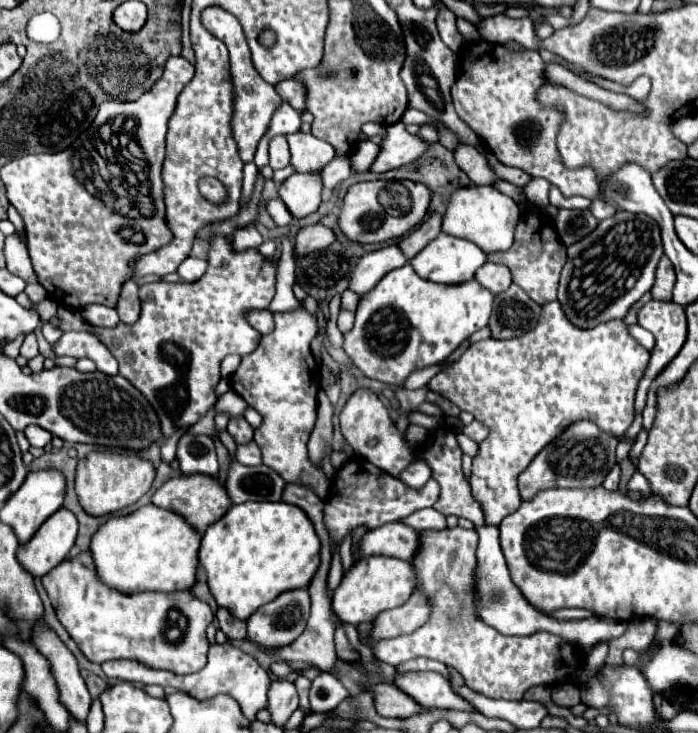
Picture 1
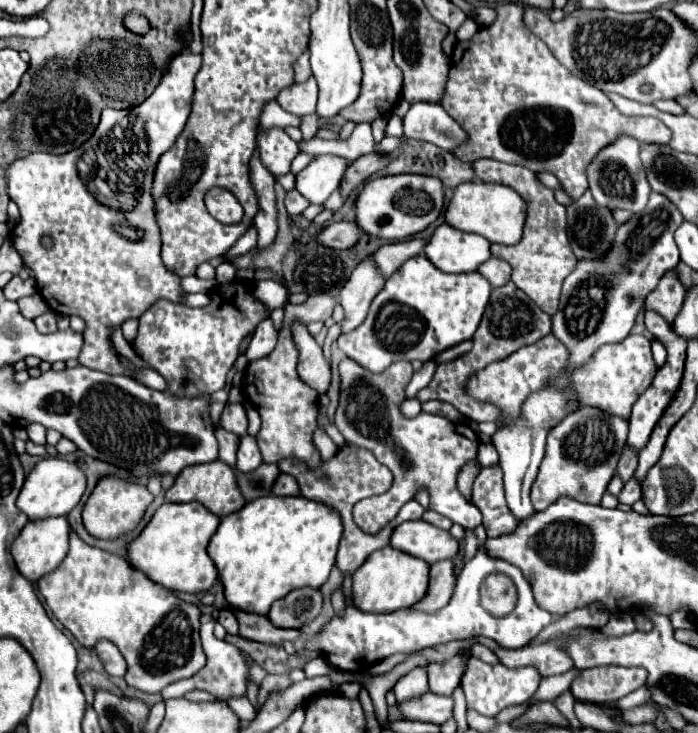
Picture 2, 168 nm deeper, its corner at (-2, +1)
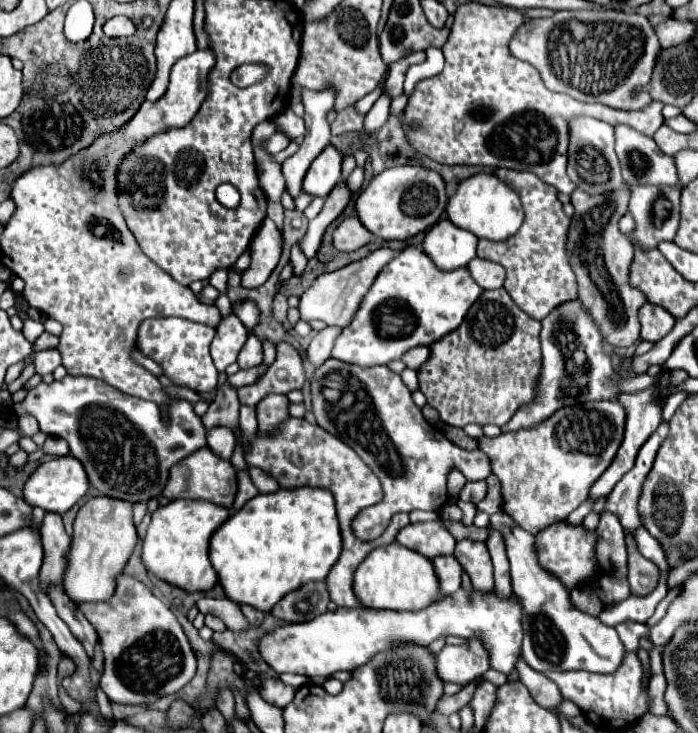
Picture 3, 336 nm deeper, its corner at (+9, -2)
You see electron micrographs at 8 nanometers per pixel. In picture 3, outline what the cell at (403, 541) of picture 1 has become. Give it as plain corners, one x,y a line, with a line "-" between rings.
441,519
437,521
421,521
421,523
409,523
405,529
399,531
397,543
403,547
409,547
429,559
437,555
453,555
455,539
445,529

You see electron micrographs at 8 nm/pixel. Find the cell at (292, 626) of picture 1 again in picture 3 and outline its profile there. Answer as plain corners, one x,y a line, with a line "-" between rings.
311,581
297,591
285,595
275,607
273,615
285,623
301,623
311,621
313,617
327,611
329,605
329,591
325,581

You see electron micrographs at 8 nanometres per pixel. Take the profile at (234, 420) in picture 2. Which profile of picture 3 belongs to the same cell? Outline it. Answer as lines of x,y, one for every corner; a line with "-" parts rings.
223,383
217,389
215,399
211,401
207,413
201,417
201,423
207,429
217,427
217,425
235,427
239,423
239,399
237,399
237,391
233,385

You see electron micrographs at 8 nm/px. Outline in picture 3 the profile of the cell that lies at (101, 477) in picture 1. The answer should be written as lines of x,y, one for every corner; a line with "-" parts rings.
93,497
79,509
73,525
71,547
65,553
67,569
63,573
63,587
73,603
97,603
113,597
115,581
123,573
137,543
131,509
131,503
115,501
111,497

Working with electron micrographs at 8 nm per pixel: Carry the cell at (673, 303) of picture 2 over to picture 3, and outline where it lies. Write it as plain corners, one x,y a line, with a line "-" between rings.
645,303
639,309
639,319
641,319
641,339
651,343
665,337
675,325
673,315
669,315
659,305
651,305
651,303

